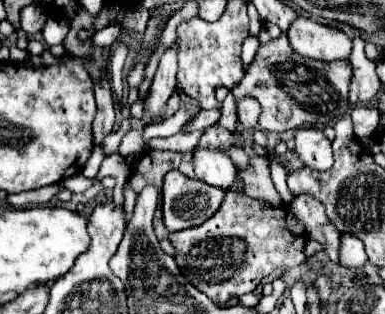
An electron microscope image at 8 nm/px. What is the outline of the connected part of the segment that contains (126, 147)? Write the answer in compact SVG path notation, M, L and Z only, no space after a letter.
M132 118L132 130L122 138L122 144L118 148L118 152L122 156L134 156L134 154L140 154L146 150L146 142L142 138L142 132L144 132L144 124L136 118Z

